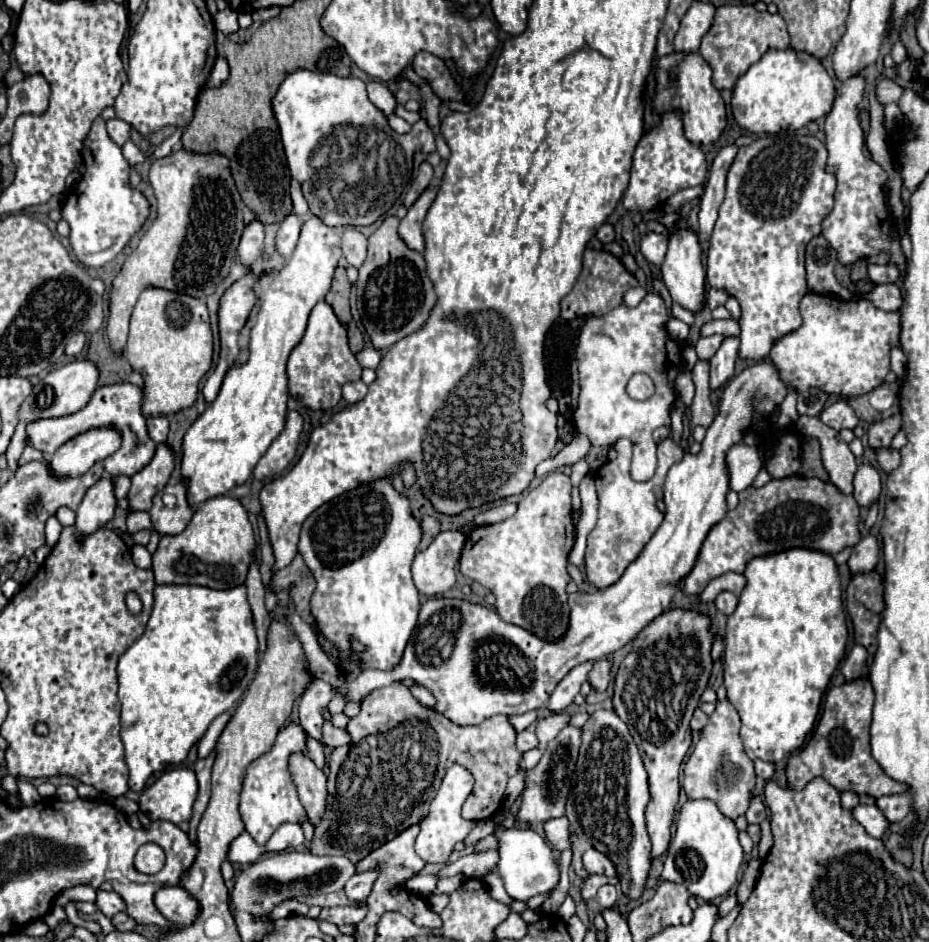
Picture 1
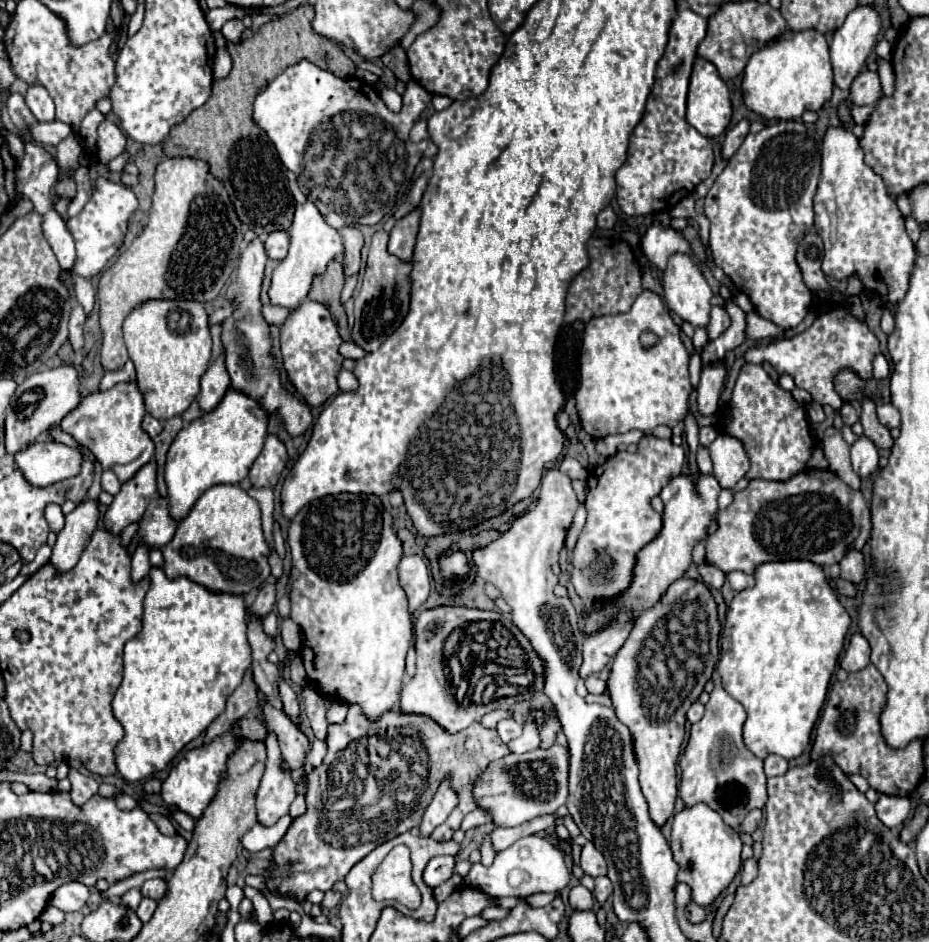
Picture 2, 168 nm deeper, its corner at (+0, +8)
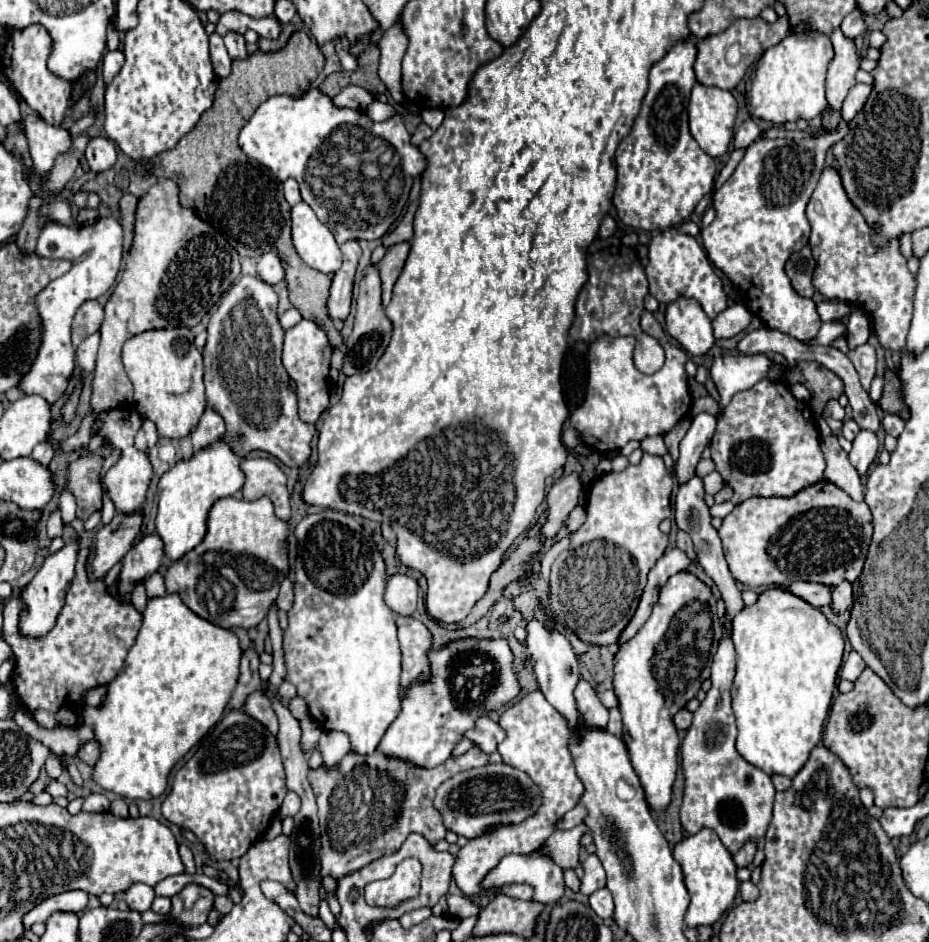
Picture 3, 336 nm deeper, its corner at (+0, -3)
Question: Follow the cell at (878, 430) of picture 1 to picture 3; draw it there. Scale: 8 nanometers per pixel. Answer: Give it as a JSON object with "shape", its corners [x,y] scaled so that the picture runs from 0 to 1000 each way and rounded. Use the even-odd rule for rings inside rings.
{"shape":[[[955,439],[948,450],[950,450],[950,456],[953,456],[955,461],[963,463],[963,465],[972,459],[972,444],[968,444],[968,442],[963,442],[963,439]]]}

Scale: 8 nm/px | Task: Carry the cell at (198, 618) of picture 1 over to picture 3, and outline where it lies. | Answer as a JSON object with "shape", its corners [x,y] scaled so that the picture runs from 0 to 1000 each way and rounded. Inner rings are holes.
{"shape":[[[191,631],[160,635],[154,662],[141,686],[128,718],[115,728],[115,743],[107,752],[91,749],[89,769],[98,769],[109,788],[109,805],[100,815],[100,828],[132,847],[152,849],[173,845],[184,815],[238,764],[240,754],[257,720],[259,686],[249,667],[238,667],[212,654]]]}

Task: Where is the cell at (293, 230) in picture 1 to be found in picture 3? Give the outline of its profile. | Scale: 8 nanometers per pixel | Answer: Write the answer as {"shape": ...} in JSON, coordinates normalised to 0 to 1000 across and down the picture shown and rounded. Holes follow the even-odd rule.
{"shape":[[[287,268],[279,274],[279,280],[277,280],[277,293],[281,293],[287,301],[298,301],[307,295],[307,285],[305,285],[305,278],[302,274],[298,272],[298,268]]]}

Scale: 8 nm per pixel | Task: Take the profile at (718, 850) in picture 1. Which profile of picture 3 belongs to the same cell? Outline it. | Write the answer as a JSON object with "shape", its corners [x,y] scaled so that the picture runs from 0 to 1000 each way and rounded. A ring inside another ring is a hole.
{"shape":[[[757,879],[750,885],[731,892],[724,900],[724,911],[735,921],[737,941],[744,951],[744,960],[737,970],[737,981],[740,983],[770,981],[776,975],[776,970],[789,960],[789,953],[795,943],[795,934],[791,930],[793,919],[787,911],[787,904],[778,898],[774,887],[765,879]]]}

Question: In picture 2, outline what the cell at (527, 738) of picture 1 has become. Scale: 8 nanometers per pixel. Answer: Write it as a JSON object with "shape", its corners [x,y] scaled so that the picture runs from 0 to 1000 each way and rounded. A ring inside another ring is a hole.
{"shape":[[[539,763],[533,774],[535,774],[537,782],[539,782],[544,789],[550,787],[550,785],[557,785],[557,782],[563,778],[563,770],[554,768],[552,763]]]}

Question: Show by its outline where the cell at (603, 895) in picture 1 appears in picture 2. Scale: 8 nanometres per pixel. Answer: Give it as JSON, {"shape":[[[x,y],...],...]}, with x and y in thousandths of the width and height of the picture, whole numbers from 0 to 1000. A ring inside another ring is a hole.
{"shape":[[[643,931],[643,933],[640,933],[638,952],[645,956],[645,961],[649,961],[649,959],[656,954],[658,946],[660,946],[660,942],[658,942],[658,935],[656,935],[656,931]]]}

